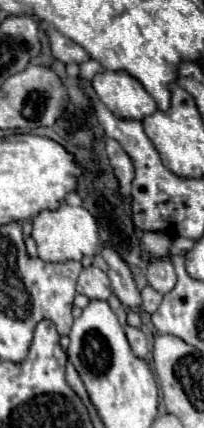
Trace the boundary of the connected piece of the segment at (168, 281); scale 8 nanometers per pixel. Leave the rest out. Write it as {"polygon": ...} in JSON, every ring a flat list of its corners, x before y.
{"polygon":[[154,262,154,264,148,264,146,278,148,278,148,284,154,290,158,290,160,294,170,292,170,288,174,288,174,284,176,284,176,274,174,274,172,262]]}

